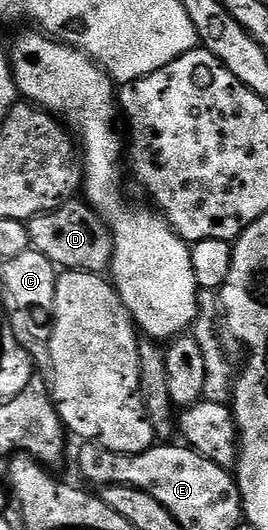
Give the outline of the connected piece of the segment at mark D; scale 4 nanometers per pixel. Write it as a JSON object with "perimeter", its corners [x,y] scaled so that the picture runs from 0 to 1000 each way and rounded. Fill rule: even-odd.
{"perimeter":[[[254,375],[209,394],[187,394],[175,402],[157,402],[119,409],[97,419],[116,453],[116,468],[168,481],[168,489],[194,492],[209,504],[235,511],[299,508],[310,515],[381,517],[410,502],[422,481],[425,453],[410,432],[399,430],[396,417],[325,385],[310,375]]]}

